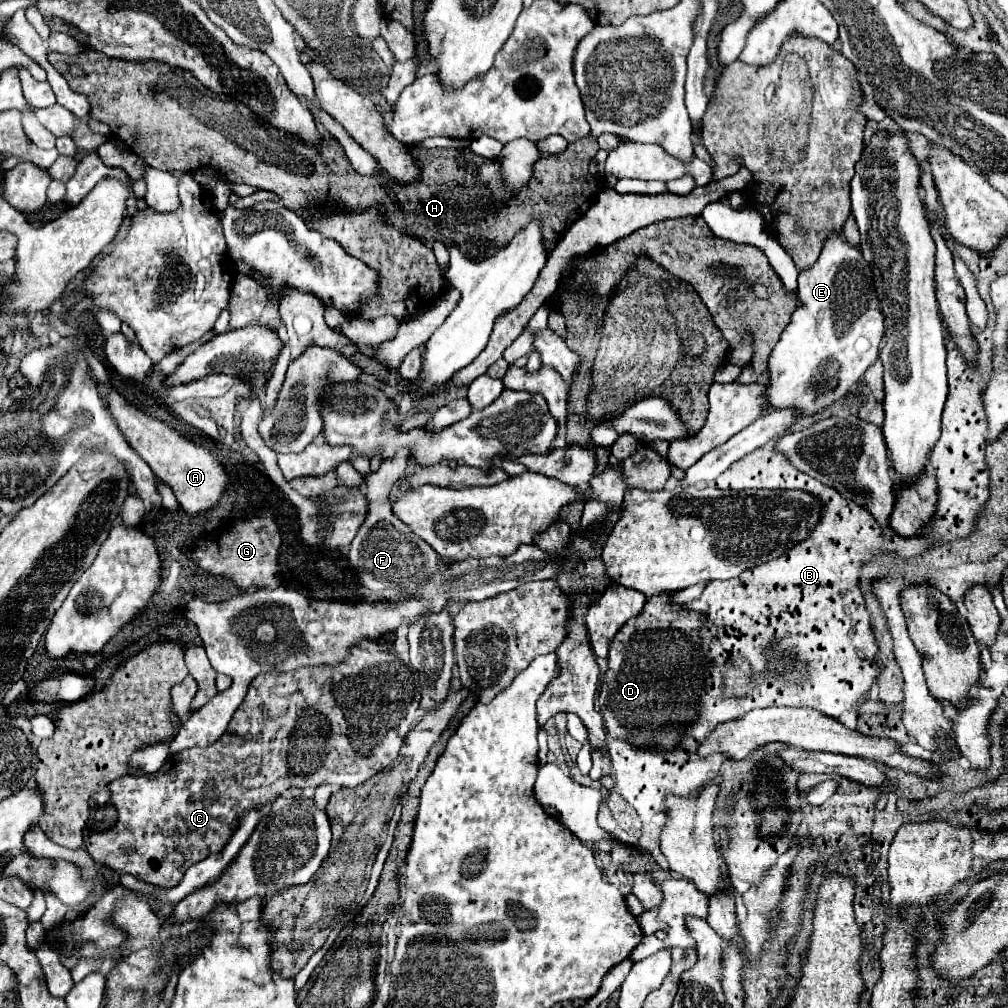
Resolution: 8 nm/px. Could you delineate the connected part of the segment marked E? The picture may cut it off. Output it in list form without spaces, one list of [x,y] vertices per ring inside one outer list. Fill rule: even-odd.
[[[836,233],[836,237],[830,237],[824,243],[816,265],[812,265],[812,269],[804,269],[804,273],[798,275],[798,299],[800,307],[792,313],[792,321],[784,329],[768,359],[770,377],[766,399],[770,407],[800,407],[806,411],[808,417],[812,417],[816,411],[840,401],[846,391],[864,375],[864,371],[874,365],[880,355],[878,345],[884,335],[884,315],[880,311],[870,265],[862,257],[860,249],[848,243],[844,233]]]

